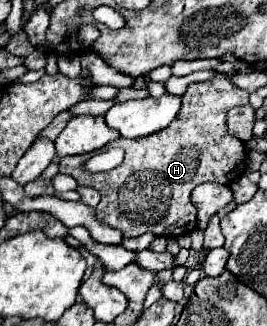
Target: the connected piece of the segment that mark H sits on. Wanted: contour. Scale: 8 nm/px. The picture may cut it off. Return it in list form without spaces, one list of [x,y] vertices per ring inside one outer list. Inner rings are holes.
[[[226,75],[192,83],[182,97],[180,113],[166,129],[148,137],[120,137],[110,143],[126,151],[122,165],[106,173],[88,173],[84,169],[88,155],[74,155],[60,159],[60,173],[72,175],[78,185],[98,189],[102,195],[98,219],[120,229],[124,237],[138,237],[150,229],[160,237],[180,237],[196,227],[196,209],[190,201],[194,187],[208,181],[232,183],[246,171],[244,143],[226,129],[226,113],[246,103],[248,91],[236,87]]]

